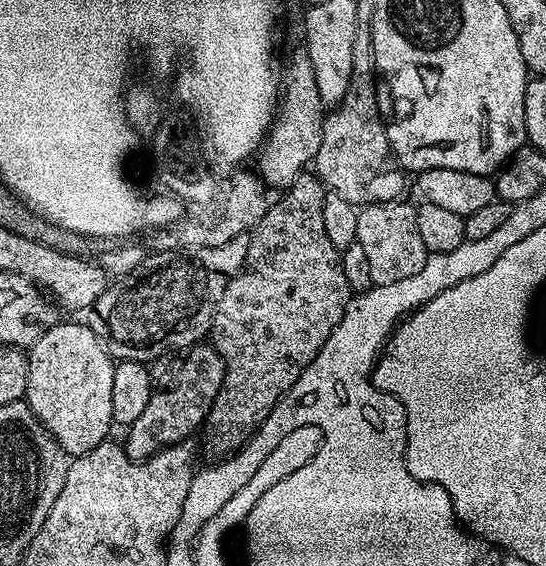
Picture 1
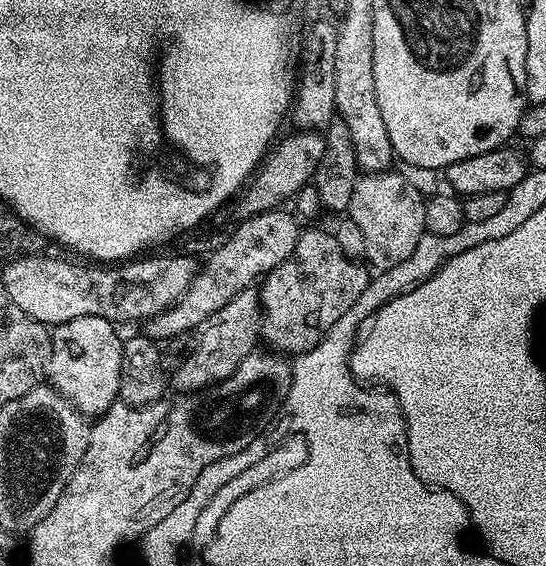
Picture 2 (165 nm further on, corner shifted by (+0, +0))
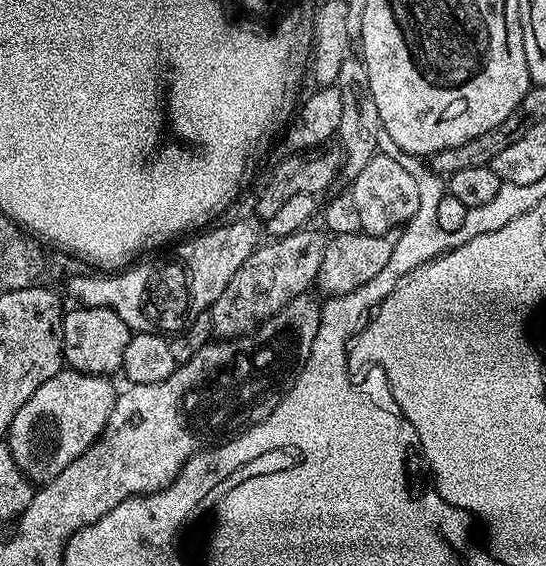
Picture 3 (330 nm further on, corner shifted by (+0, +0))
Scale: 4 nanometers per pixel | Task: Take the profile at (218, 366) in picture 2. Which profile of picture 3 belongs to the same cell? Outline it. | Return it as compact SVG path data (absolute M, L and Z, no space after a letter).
M305 230L282 236L268 242L272 244L261 243L256 251L250 254L250 258L246 258L246 262L238 270L238 274L234 274L234 278L230 278L230 286L226 286L226 290L222 290L222 294L212 303L210 309L212 331L221 341L235 340L237 337L253 333L263 325L264 321L283 310L295 296L307 293L316 284L316 275L320 272L324 261L326 239L324 240L323 231L320 231L321 233L312 231Z

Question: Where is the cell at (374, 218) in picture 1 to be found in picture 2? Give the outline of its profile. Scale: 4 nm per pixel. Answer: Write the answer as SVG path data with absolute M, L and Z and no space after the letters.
M372 170L361 175L354 186L354 198L350 198L347 215L358 226L362 226L362 235L366 238L364 256L373 269L383 270L398 266L398 262L406 262L410 254L414 254L414 246L426 235L426 196L420 193L400 172L392 170Z

